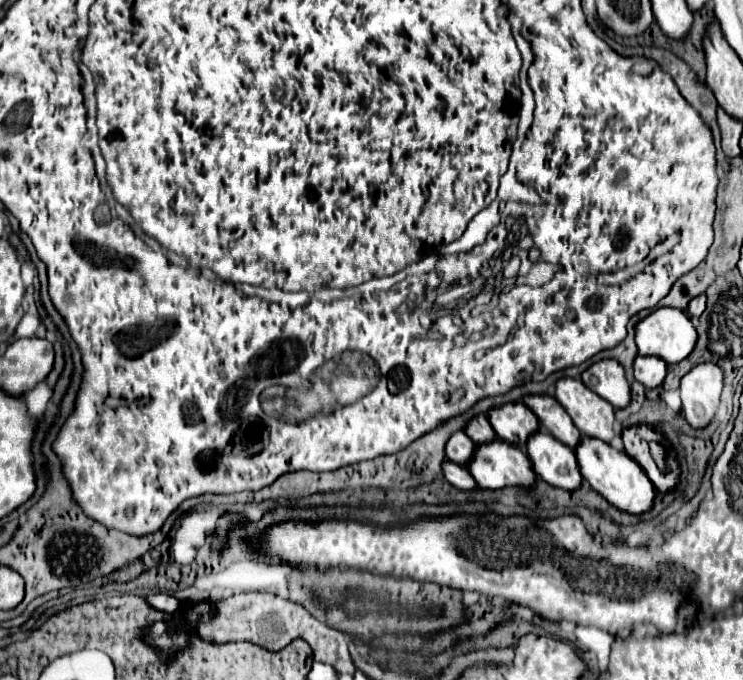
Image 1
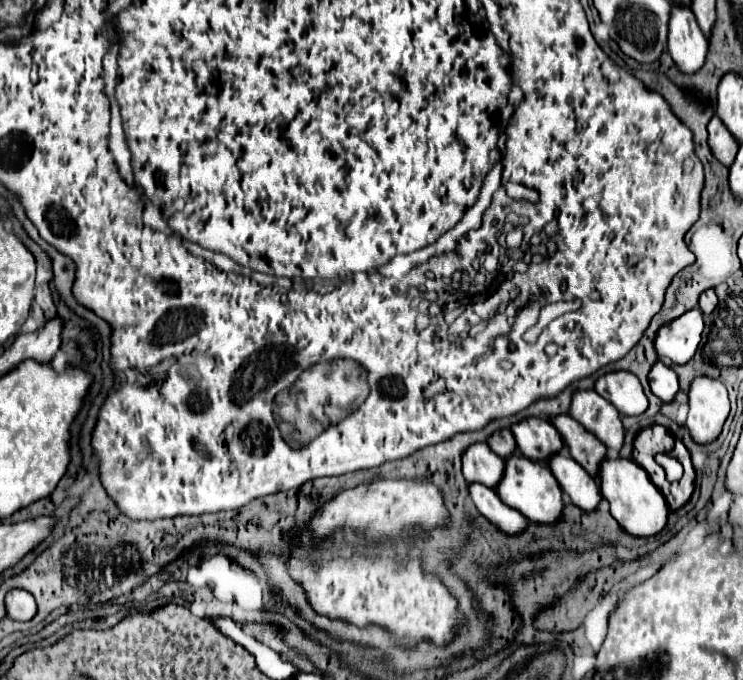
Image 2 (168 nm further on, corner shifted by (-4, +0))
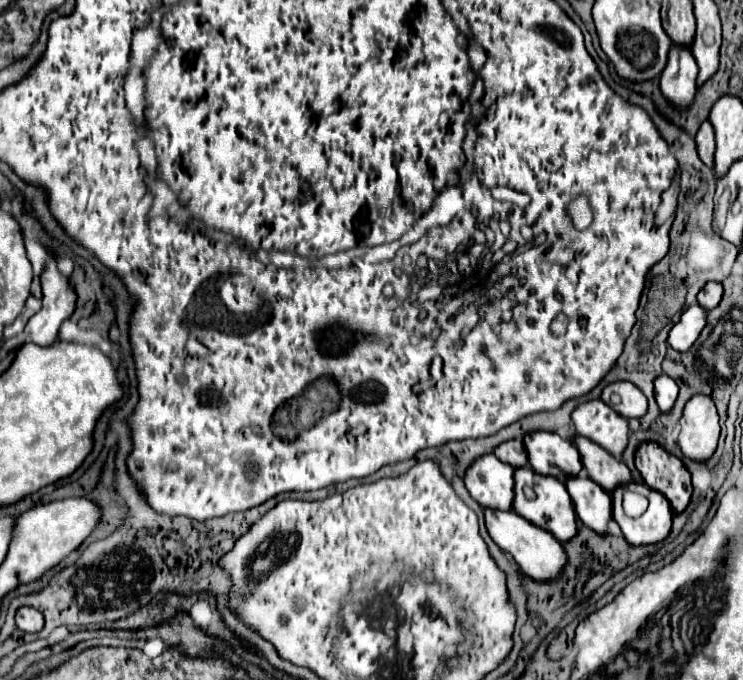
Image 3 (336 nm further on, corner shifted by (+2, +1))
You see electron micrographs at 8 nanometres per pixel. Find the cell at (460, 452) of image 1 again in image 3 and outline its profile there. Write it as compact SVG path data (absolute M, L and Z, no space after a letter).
M493 454L479 456L465 472L465 488L481 506L495 510L511 510L513 502L513 470L509 464L495 460Z

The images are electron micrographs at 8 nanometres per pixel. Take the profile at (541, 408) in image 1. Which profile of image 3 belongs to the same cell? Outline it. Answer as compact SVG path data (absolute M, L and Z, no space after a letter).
M573 436L573 444L577 446L577 450L581 454L581 464L587 470L587 476L591 480L595 480L603 490L611 492L615 488L615 484L621 486L631 480L629 468L621 460L617 460L615 456L605 452L593 440Z

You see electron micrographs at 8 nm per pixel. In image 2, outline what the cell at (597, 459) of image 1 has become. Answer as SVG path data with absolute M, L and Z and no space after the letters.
M607 459L601 465L601 493L611 505L611 513L617 523L635 537L651 537L657 535L667 525L669 505L663 493L649 481L645 469L641 469L635 461L629 459Z

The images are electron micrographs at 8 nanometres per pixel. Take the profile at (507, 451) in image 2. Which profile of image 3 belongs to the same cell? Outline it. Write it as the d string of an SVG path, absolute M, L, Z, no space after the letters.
M507 440L507 442L499 444L499 448L495 448L493 454L499 460L503 460L505 464L511 464L513 468L527 466L527 454L525 454L525 448L523 448L521 440Z

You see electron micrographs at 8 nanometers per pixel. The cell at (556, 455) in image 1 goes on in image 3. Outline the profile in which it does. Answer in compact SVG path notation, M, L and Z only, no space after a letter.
M581 474L569 476L565 480L565 488L581 522L599 534L607 532L607 522L611 518L611 496L591 478Z

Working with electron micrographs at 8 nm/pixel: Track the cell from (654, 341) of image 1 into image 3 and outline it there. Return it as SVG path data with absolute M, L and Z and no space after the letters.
M691 306L683 312L681 320L671 328L669 332L669 338L667 338L667 344L673 348L673 350L679 350L679 352L687 352L693 342L697 340L697 336L701 334L705 326L705 310L701 306Z

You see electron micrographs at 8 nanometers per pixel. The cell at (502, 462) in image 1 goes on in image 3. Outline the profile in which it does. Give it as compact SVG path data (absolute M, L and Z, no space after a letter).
M517 468L515 470L515 508L513 512L529 520L531 524L551 532L561 542L571 540L575 536L577 524L575 524L575 510L573 510L571 498L567 496L565 484L561 480L555 480L553 476L541 476L533 472L531 468Z

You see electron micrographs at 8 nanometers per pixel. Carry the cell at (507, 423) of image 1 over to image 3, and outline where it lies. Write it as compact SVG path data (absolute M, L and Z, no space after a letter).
M529 432L523 438L523 444L529 466L543 476L565 480L567 476L579 474L583 468L577 448L555 432Z

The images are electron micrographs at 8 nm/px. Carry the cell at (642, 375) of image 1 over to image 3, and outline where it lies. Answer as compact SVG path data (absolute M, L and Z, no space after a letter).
M661 374L655 378L655 398L657 398L657 404L661 408L661 412L667 412L673 408L675 400L677 400L677 384L675 380L671 380L667 374Z

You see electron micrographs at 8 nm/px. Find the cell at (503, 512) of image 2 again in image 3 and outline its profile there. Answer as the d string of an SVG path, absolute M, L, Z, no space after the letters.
M483 508L483 514L489 536L495 540L495 544L501 550L509 552L517 560L519 568L527 576L535 580L555 580L559 576L559 570L563 568L567 558L565 558L565 550L561 548L561 542L555 540L553 534L549 534L543 528L537 528L535 524L527 522L515 512L491 512L491 508Z

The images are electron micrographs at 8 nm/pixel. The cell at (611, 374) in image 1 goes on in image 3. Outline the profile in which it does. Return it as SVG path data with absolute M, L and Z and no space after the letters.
M625 380L607 384L601 392L601 400L625 418L639 418L647 412L645 394L635 384Z

